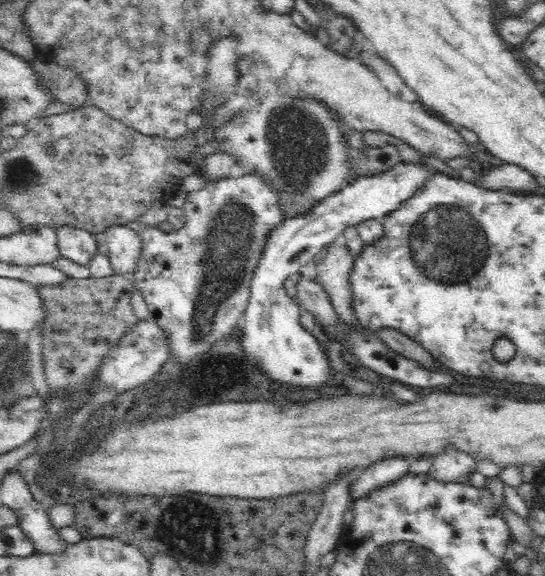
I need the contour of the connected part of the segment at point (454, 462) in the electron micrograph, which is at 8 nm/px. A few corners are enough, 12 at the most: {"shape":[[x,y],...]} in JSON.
{"shape":[[458,453],[434,461],[438,484],[472,485],[476,463]]}

